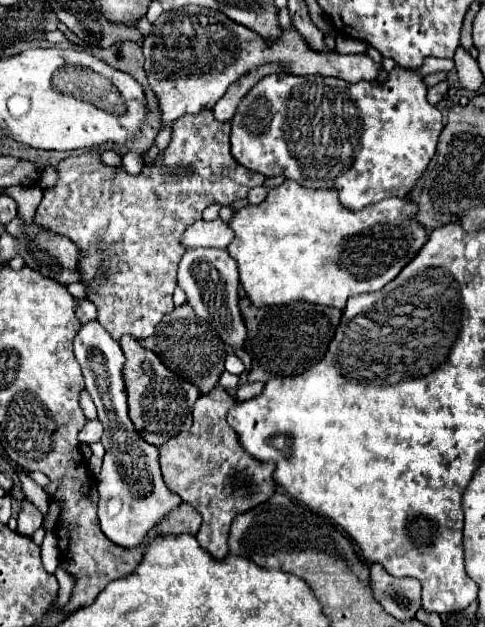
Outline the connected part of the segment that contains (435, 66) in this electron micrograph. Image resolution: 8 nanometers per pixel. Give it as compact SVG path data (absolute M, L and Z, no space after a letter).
M427 57L423 61L421 67L413 69L413 73L417 75L431 75L431 73L439 73L439 71L445 71L449 73L453 69L453 59L437 59L437 57Z

